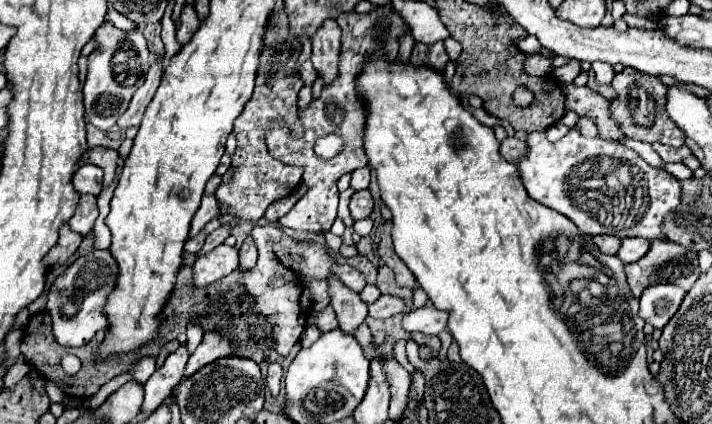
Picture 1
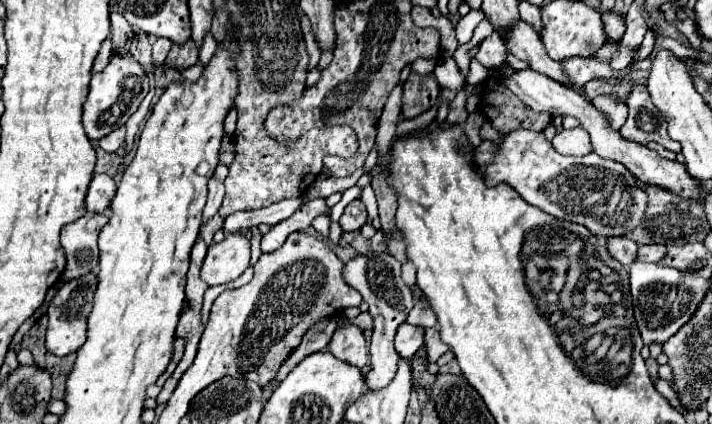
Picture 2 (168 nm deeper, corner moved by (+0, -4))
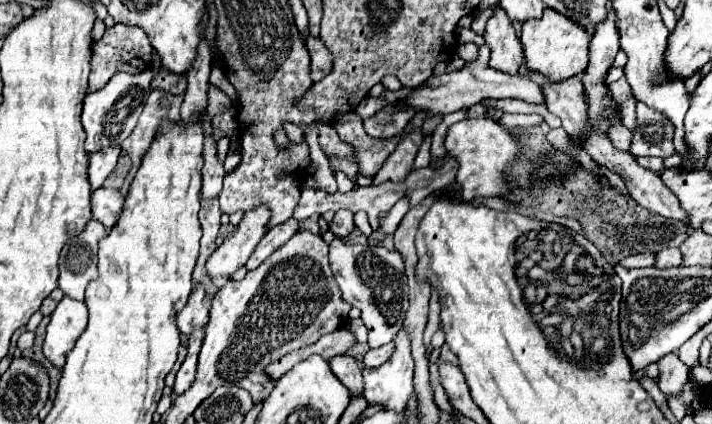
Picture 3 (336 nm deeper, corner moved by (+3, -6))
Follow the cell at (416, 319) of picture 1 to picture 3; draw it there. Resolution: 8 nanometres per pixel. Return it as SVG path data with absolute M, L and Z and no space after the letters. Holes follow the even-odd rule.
M391 342L381 346L381 348L377 348L377 350L369 350L365 354L365 358L363 358L363 366L365 368L379 368L385 360L389 360L391 354L393 354L393 344Z

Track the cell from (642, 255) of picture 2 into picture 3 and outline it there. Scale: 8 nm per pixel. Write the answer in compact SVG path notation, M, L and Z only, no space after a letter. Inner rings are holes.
M665 248L657 254L657 268L669 268L669 266L681 266L683 254L679 248Z

